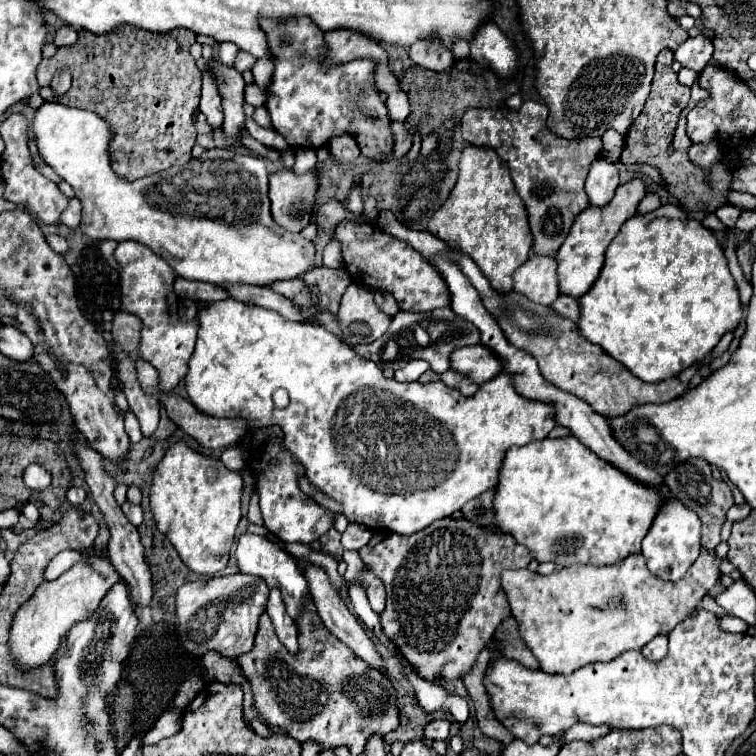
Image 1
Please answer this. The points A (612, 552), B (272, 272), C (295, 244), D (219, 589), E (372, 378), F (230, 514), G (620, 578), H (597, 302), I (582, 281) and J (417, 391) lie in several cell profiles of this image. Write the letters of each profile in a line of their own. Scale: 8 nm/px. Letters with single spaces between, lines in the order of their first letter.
A
B C
D
E J
F
G
H
I

